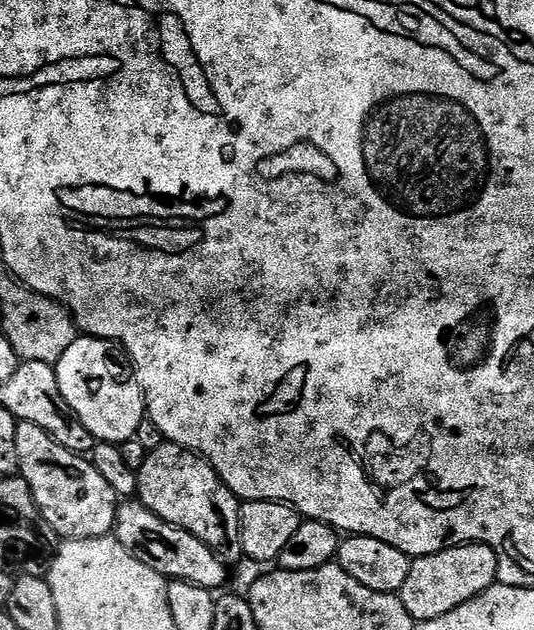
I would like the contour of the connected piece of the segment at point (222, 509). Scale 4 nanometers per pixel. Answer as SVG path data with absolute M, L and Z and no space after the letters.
M165 441L162 446L149 451L142 467L137 470L137 501L147 506L152 513L160 516L168 524L196 536L218 557L219 562L233 568L238 561L243 561L242 541L240 540L240 508L242 502L220 480L220 476L201 454L177 446L175 442Z

